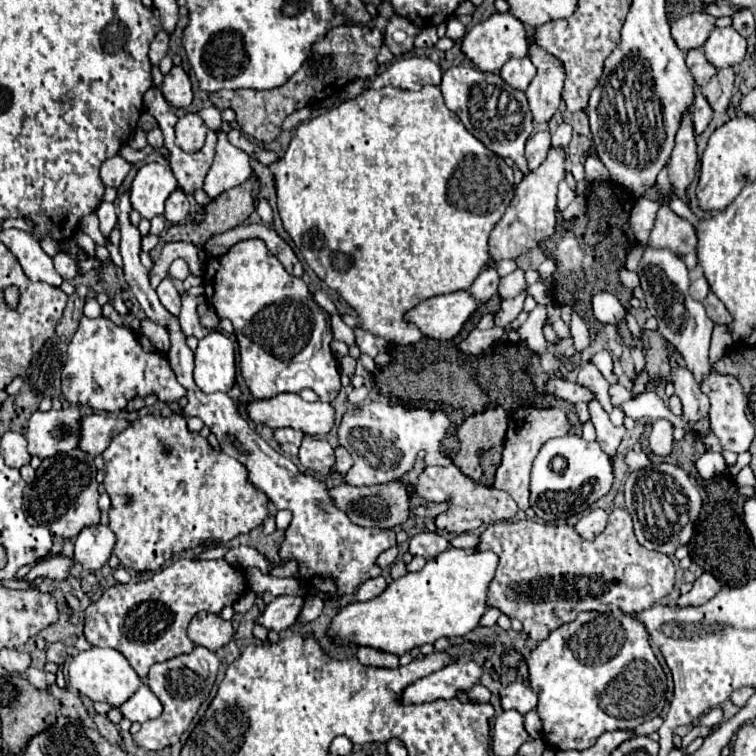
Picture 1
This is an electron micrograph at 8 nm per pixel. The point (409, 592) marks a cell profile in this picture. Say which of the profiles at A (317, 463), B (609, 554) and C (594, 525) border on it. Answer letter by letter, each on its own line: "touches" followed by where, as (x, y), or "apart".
A: apart
B: touches (495, 571)
C: apart

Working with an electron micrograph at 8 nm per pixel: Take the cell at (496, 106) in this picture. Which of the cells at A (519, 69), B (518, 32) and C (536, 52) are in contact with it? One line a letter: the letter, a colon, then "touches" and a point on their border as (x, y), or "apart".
A: touches (508, 83)
B: touches (481, 69)
C: touches (529, 108)

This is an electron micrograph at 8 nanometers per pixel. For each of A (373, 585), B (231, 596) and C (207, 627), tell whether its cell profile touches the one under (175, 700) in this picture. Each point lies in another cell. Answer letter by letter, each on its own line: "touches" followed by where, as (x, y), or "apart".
A: apart
B: touches (167, 659)
C: touches (206, 647)

